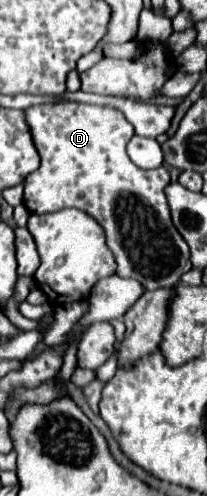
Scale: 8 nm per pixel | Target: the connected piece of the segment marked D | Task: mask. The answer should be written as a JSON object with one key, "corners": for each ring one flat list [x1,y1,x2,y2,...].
{"corners":[[77,102,31,106,25,110,25,116,41,156,41,166,25,178,25,208,33,214,49,214,63,208,87,212,105,230,105,240,115,256,119,276,139,280,145,290,177,286,181,274,191,270,191,260,189,246,177,228,173,228,169,216,169,204,163,192,169,184,169,172,165,168,141,170,129,160,125,146,133,136,133,126,125,120,125,116,109,106,89,106]]}

